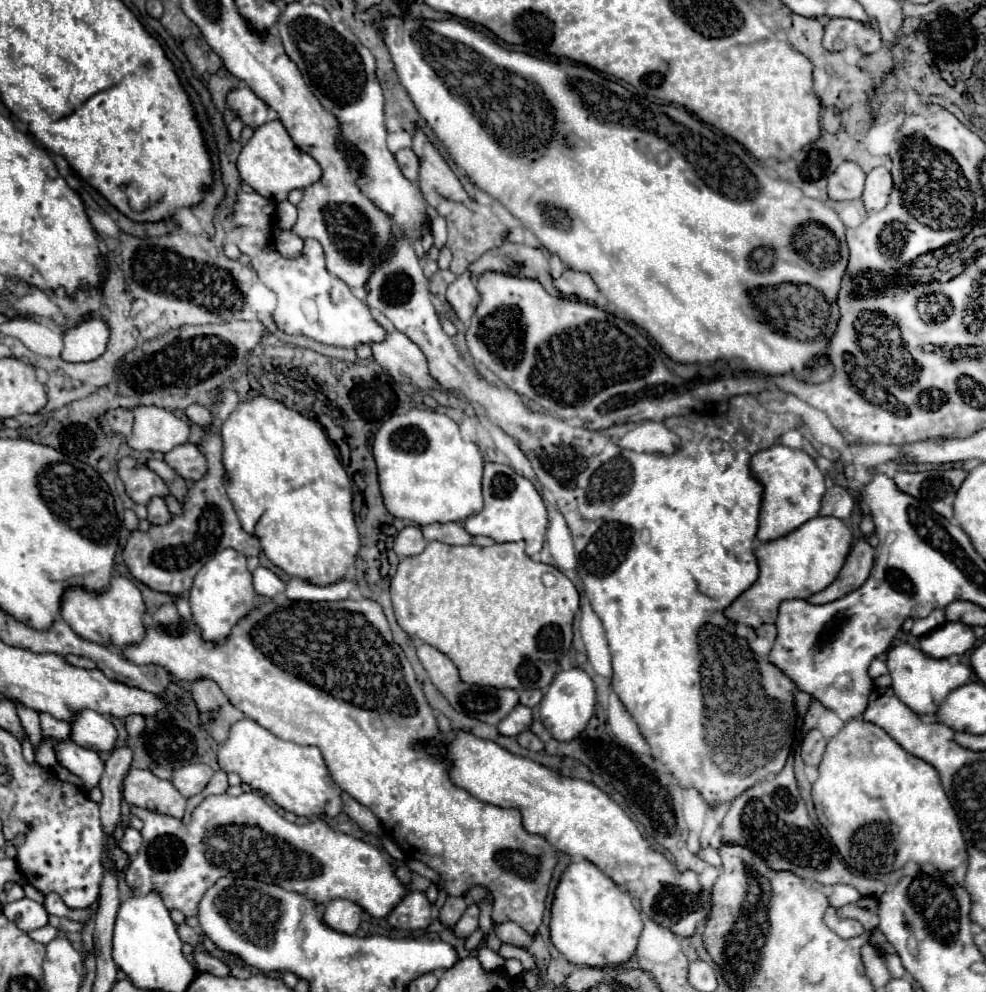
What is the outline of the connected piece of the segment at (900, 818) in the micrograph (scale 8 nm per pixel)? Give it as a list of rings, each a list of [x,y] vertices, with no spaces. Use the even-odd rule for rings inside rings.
[[[849,720],[841,732],[827,742],[823,760],[819,762],[819,778],[811,788],[811,798],[839,854],[859,874],[887,874],[905,866],[909,860],[929,862],[941,872],[951,872],[967,860],[957,814],[943,792],[935,768],[905,752],[885,730],[871,722]]]

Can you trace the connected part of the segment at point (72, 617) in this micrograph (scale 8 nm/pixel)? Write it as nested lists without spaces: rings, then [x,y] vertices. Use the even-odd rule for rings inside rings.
[[[113,576],[101,592],[91,592],[83,586],[71,586],[61,596],[61,618],[85,640],[103,646],[127,646],[143,640],[145,604],[137,586],[123,576]]]

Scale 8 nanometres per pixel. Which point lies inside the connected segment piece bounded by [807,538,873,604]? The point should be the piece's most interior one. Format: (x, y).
(859, 562)

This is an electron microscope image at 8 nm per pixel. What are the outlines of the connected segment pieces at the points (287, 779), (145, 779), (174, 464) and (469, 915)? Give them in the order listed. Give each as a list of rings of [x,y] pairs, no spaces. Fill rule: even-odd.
[[[243,718],[229,728],[227,740],[219,744],[217,762],[223,772],[239,774],[241,782],[267,794],[277,806],[297,816],[337,816],[343,810],[341,790],[329,776],[319,748],[301,746],[277,738],[255,720]]]
[[[129,768],[123,778],[123,798],[127,804],[163,812],[175,818],[183,818],[187,800],[175,790],[169,780],[161,780],[149,770]]]
[[[189,442],[167,452],[163,460],[185,480],[195,482],[195,480],[203,478],[207,472],[205,456],[199,452],[199,448],[195,444],[189,444]]]
[[[471,904],[453,930],[455,930],[457,938],[467,938],[469,934],[473,934],[477,930],[477,926],[479,926],[479,908],[477,908],[477,904]]]

